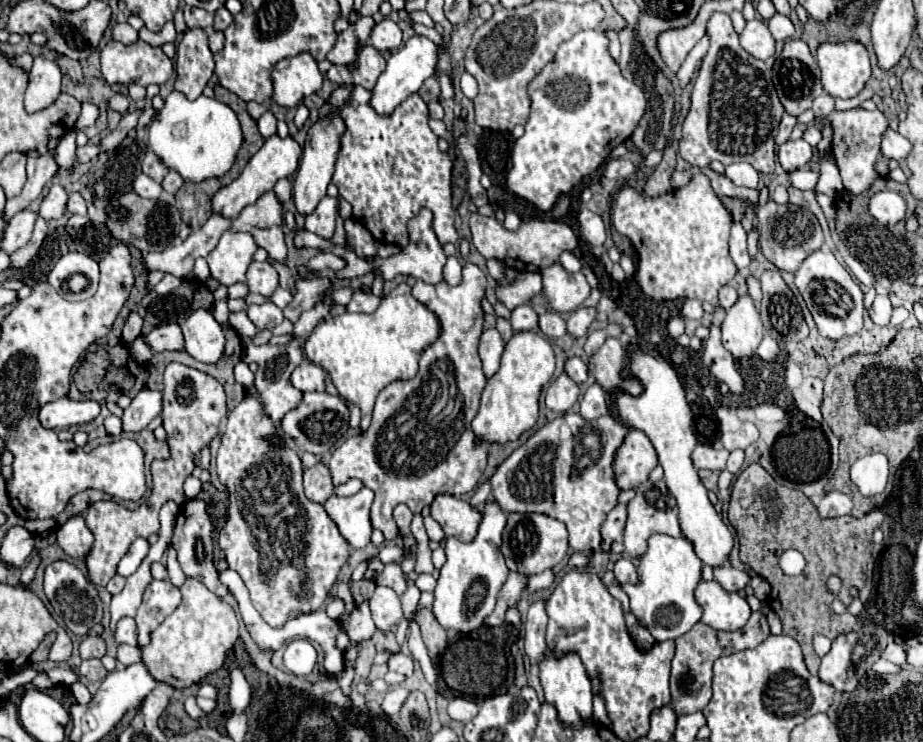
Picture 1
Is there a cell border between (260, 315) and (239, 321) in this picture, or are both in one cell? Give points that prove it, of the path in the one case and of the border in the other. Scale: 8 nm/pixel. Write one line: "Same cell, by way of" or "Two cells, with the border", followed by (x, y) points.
Two cells, with the border (246, 309), (248, 316), (250, 317), (250, 320), (261, 331)

